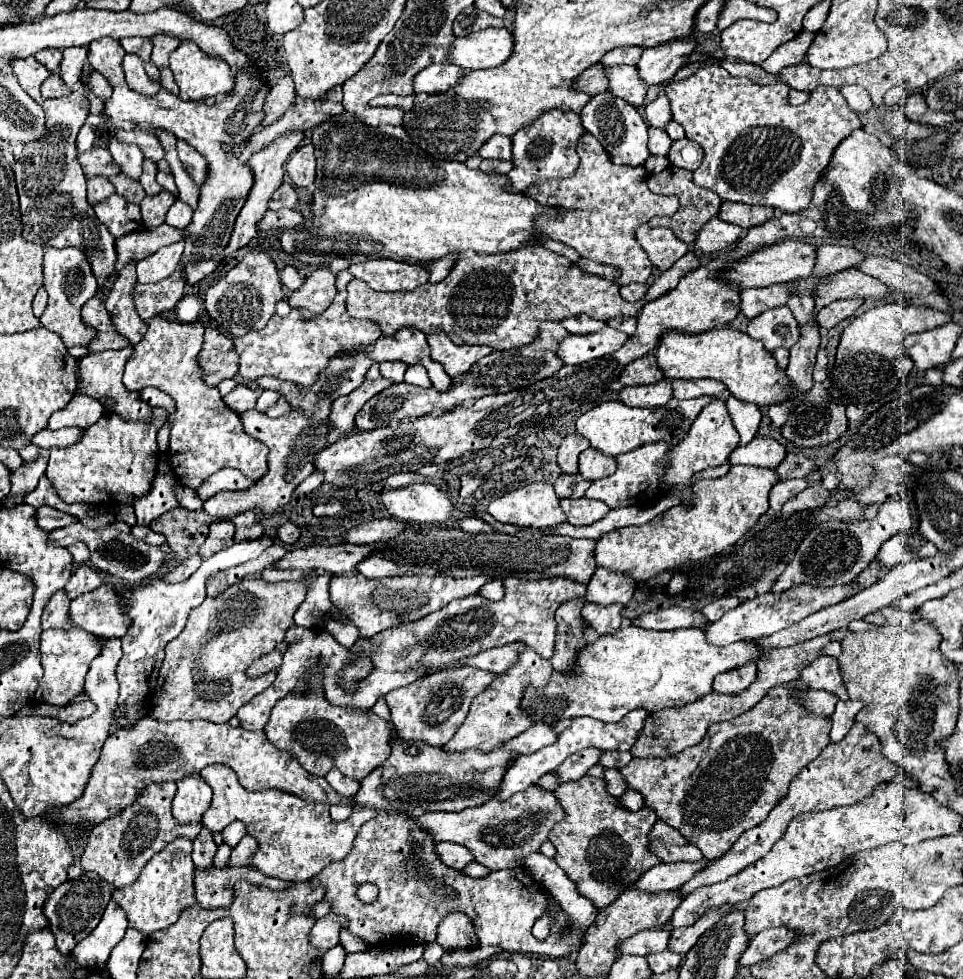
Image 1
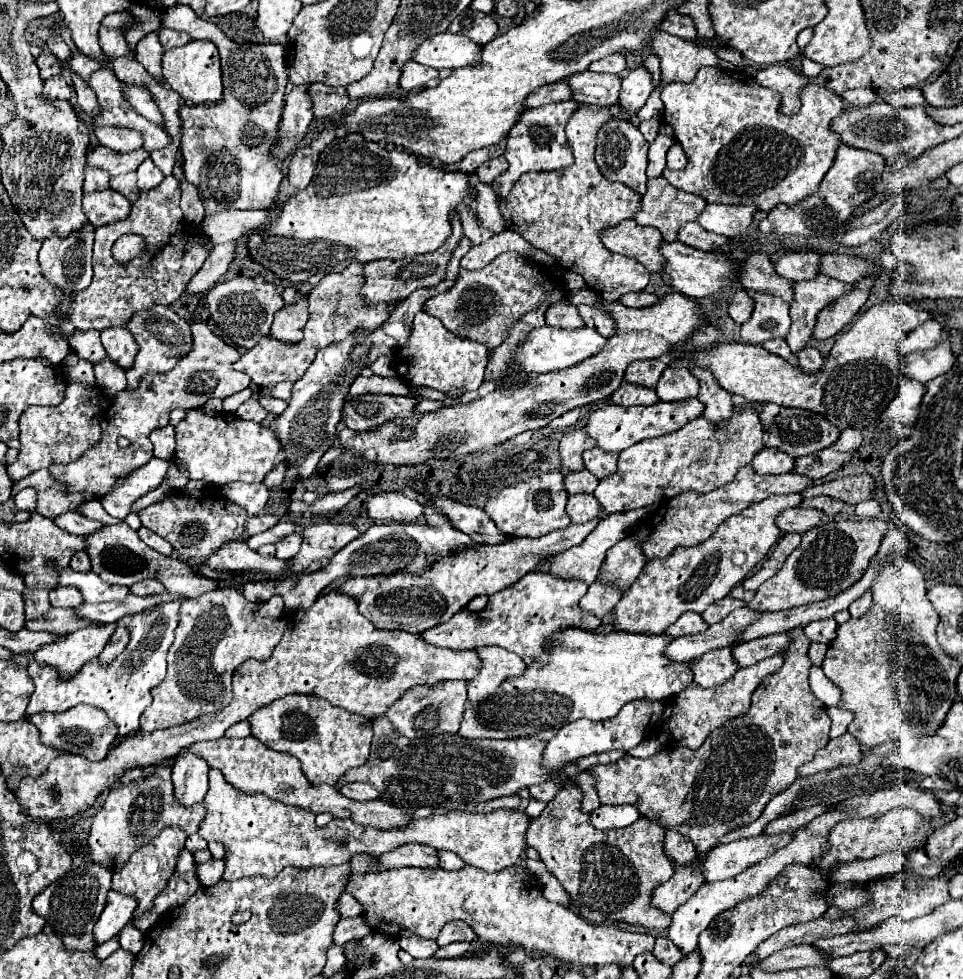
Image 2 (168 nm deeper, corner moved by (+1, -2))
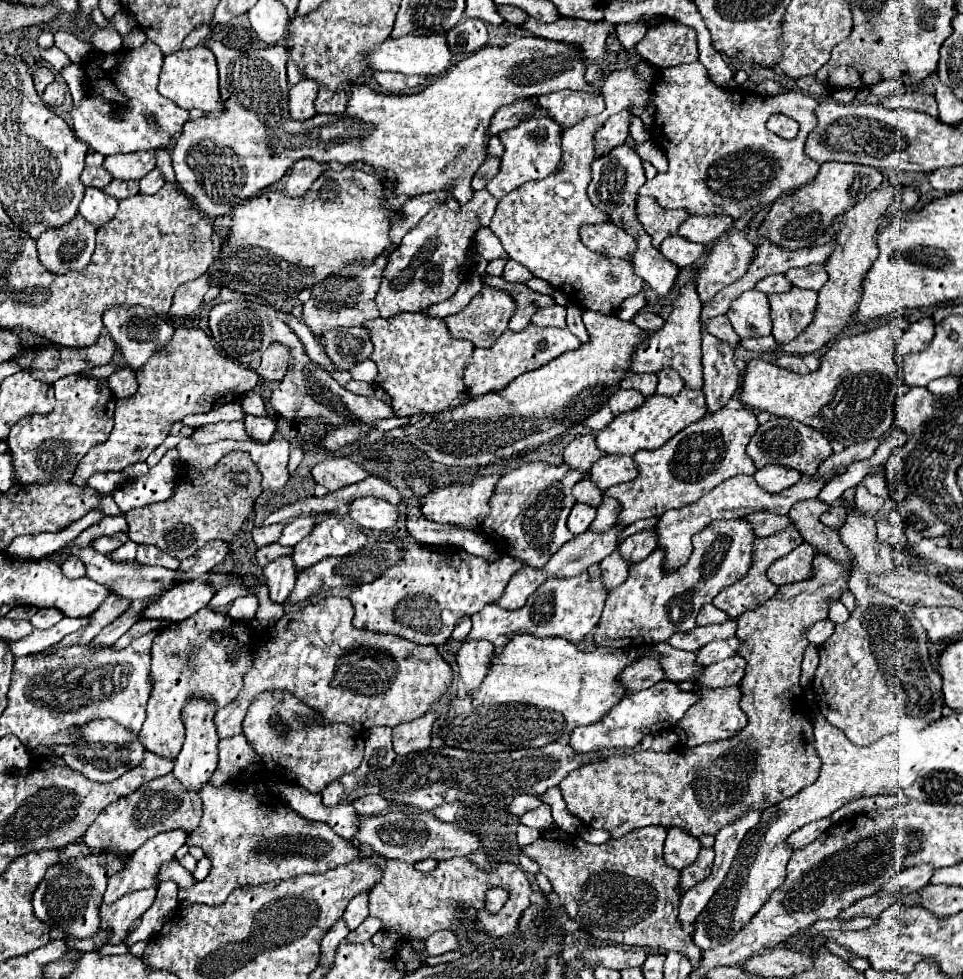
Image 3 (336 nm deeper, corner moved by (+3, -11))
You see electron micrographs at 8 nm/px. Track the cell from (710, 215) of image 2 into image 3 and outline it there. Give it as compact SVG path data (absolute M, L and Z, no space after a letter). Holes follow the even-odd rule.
M690 216L678 230L680 236L692 242L712 244L734 226L734 218L730 216Z

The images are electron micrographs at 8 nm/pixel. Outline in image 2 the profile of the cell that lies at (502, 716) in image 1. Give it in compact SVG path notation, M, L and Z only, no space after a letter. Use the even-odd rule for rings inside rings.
M480 647L478 659L482 661L482 669L478 675L468 681L468 705L474 709L482 699L488 699L504 679L522 675L526 663L502 647Z

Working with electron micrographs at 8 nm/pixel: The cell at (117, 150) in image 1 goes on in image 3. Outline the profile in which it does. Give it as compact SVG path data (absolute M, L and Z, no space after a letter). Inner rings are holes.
M146 42L138 50L122 48L114 54L98 54L94 52L88 58L88 84L90 84L90 96L82 100L80 106L74 106L72 114L72 126L76 136L88 144L94 152L100 152L102 156L120 154L120 152L140 152L140 150L154 150L158 148L158 142L170 142L170 138L182 130L184 122L188 120L188 110L178 108L172 100L166 100L158 92L158 76L162 66L164 54L154 42ZM112 104L124 104L126 110L122 110L122 118L118 118L118 112L114 112ZM144 114L152 114L158 122L158 128L150 128Z

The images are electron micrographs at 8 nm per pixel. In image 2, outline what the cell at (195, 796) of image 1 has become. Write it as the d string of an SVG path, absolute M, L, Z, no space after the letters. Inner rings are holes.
M184 751L176 757L172 767L172 783L174 783L174 795L184 805L194 805L204 799L208 791L208 763L192 753Z

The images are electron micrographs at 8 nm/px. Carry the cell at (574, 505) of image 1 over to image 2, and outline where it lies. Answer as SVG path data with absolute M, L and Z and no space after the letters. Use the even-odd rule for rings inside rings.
M572 495L568 499L566 511L574 523L586 523L586 521L598 517L602 507L594 495Z

